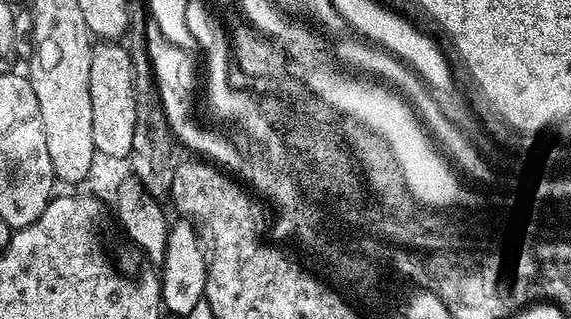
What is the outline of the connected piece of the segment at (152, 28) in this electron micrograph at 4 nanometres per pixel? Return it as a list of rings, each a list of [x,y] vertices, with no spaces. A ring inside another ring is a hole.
[[[151,17],[146,19],[146,40],[158,92],[174,137],[180,142],[189,143],[192,151],[203,155],[224,171],[239,178],[243,177],[247,164],[246,154],[233,141],[215,130],[202,128],[193,118],[193,90],[197,84],[194,53],[181,50],[175,43],[169,42],[161,32],[157,20]]]

